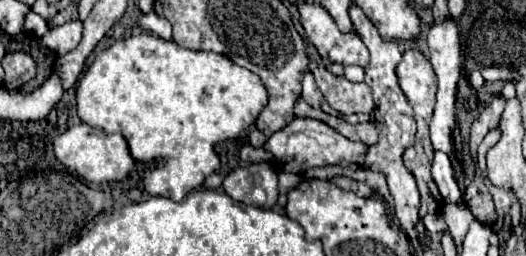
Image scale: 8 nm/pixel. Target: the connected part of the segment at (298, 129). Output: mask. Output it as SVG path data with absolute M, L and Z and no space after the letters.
M294 118L288 126L274 132L266 140L264 148L270 154L274 154L274 160L280 170L296 172L296 174L302 174L304 170L314 168L314 166L328 166L328 164L338 164L342 168L358 170L364 166L364 156L368 152L366 144L352 142L344 138L340 132L336 132L334 128L330 128L328 124L318 122L318 120L308 120L308 118Z

